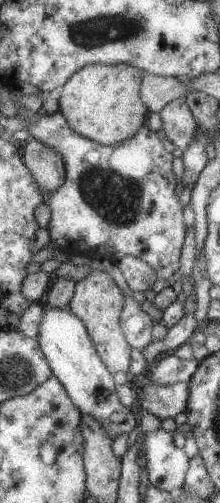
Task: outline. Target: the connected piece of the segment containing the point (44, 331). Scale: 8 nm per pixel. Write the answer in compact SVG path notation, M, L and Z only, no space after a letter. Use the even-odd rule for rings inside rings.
M46 305L42 315L37 327L36 340L40 346L39 350L48 362L52 376L62 384L72 403L82 414L91 415L100 422L109 438L114 439L119 434L128 434L136 430L137 414L120 403L116 391L118 385L112 380L113 374L98 357L94 344L80 319L68 307L55 308ZM110 419L122 419L122 421L112 423Z

